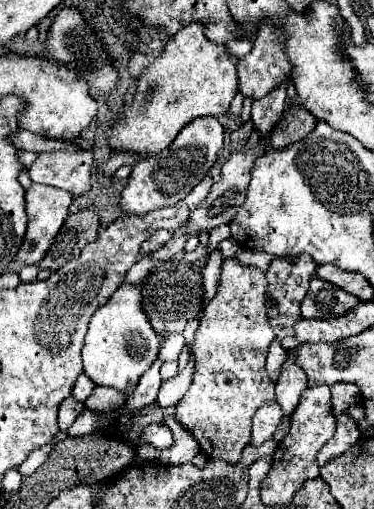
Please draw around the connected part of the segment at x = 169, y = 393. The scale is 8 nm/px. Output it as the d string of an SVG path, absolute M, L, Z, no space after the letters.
M189 359L187 367L183 371L179 371L175 377L171 379L163 379L161 383L161 389L159 389L159 395L155 399L155 405L157 407L175 407L177 401L185 395L185 391L189 389L189 381L191 381L191 375L193 375L193 359Z

